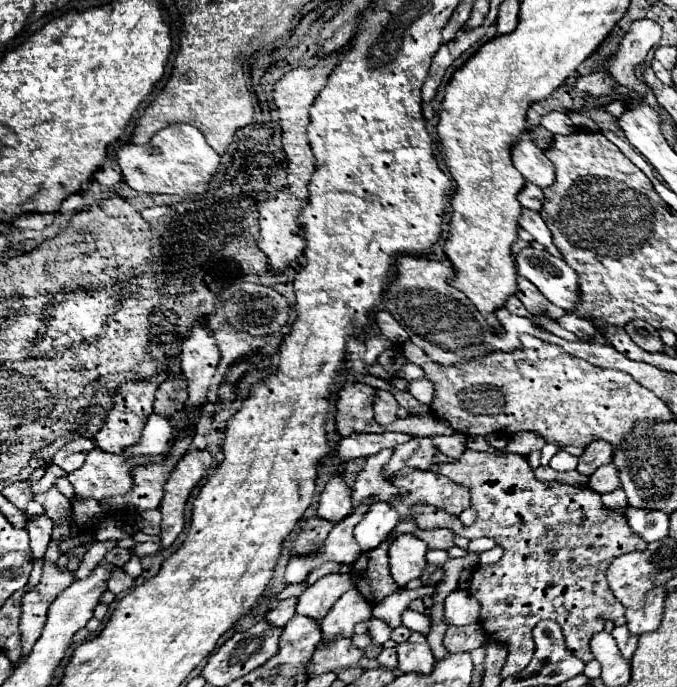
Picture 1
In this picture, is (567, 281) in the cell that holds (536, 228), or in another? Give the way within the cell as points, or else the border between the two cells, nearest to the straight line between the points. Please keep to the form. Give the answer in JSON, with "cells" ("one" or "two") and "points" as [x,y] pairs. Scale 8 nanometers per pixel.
{"cells":"two","points":[[535,245],[542,246],[544,249],[547,249],[547,252],[550,252],[553,256],[556,256],[556,258],[562,258]]}

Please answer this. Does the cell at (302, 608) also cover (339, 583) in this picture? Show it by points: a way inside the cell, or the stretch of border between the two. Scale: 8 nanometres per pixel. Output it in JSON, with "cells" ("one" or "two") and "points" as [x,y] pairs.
{"cells":"one","points":[[319,591]]}

